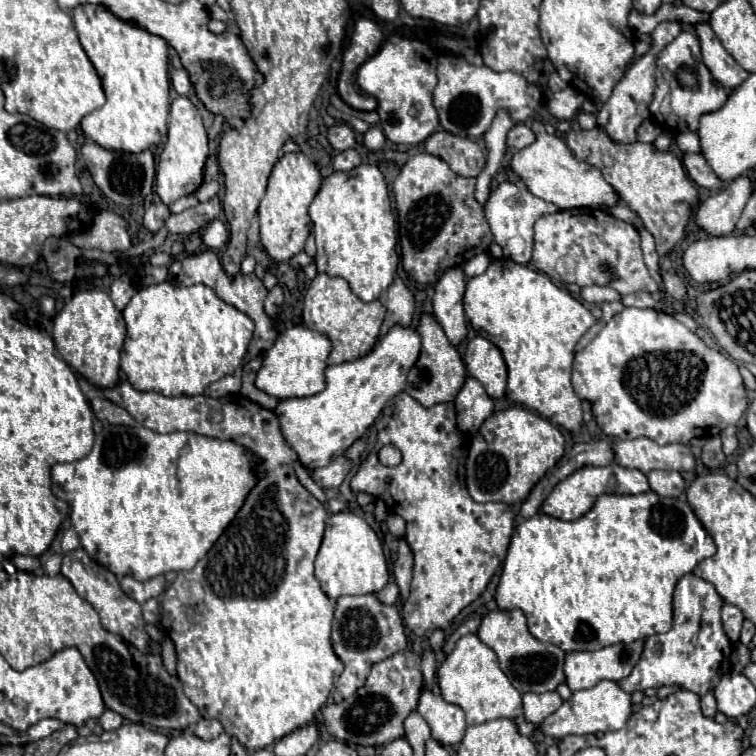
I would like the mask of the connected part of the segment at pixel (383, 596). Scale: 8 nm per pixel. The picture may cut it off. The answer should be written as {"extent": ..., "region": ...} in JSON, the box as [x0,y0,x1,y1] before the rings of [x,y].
{"extent":[377,582,399,604],"region":[[[395,582],[387,584],[381,592],[377,592],[377,598],[383,604],[397,604],[397,600],[399,600],[399,588],[397,588],[397,584]]]}

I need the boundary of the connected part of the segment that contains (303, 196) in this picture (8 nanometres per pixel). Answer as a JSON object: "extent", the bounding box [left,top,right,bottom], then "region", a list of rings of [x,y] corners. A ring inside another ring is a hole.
{"extent":[259,152,321,262],"region":[[[289,152],[285,154],[275,166],[269,176],[267,194],[259,204],[259,222],[261,222],[261,244],[271,260],[285,262],[299,254],[305,246],[305,240],[311,232],[311,218],[307,214],[307,208],[311,200],[315,198],[319,186],[321,186],[321,174],[317,166],[301,152]]]}

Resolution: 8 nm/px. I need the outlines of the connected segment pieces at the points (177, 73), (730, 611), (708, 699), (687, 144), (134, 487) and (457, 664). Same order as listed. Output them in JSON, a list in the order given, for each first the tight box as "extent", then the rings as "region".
[{"extent":[171,68,191,96],"region":[[[179,68],[179,70],[171,70],[171,84],[173,84],[173,90],[181,96],[185,96],[189,90],[191,90],[191,82],[189,82],[189,74],[185,72],[185,68]]]},{"extent":[721,604,745,642],"region":[[[723,604],[721,620],[723,620],[723,628],[725,628],[725,634],[729,636],[729,640],[737,642],[741,626],[743,626],[743,620],[745,620],[743,612],[737,606],[733,606],[733,604]]]},{"extent":[701,690,717,716],"region":[[[709,690],[703,698],[701,698],[701,710],[705,716],[715,716],[717,712],[717,704],[715,704],[715,696],[713,696],[713,690]]]},{"extent":[675,130,701,154],"region":[[[687,130],[687,132],[677,132],[677,134],[675,134],[675,142],[677,142],[677,146],[679,146],[683,152],[687,152],[687,154],[689,154],[689,152],[691,152],[691,154],[697,154],[697,152],[701,150],[697,134],[691,132],[691,130]]]},{"extent":[51,424,259,582],"region":[[[141,424],[135,426],[105,426],[103,432],[95,438],[95,446],[93,450],[77,460],[77,462],[69,462],[69,464],[55,464],[51,468],[51,480],[53,480],[53,494],[65,502],[69,502],[71,506],[71,522],[81,538],[83,548],[87,550],[87,554],[103,564],[107,570],[111,570],[115,576],[133,576],[139,582],[151,580],[159,574],[165,572],[179,572],[179,570],[191,570],[199,558],[203,558],[211,546],[217,542],[217,538],[223,534],[223,530],[229,526],[229,522],[235,518],[235,514],[241,510],[247,494],[253,490],[255,482],[259,480],[253,472],[255,466],[255,456],[253,452],[249,452],[245,446],[233,442],[233,440],[217,440],[217,438],[209,438],[209,436],[201,436],[195,432],[171,432],[171,434],[157,434]]]},{"extent":[437,634,523,724],"region":[[[465,634],[455,642],[455,648],[437,670],[437,684],[443,700],[465,710],[467,724],[483,724],[497,718],[519,718],[523,714],[521,694],[499,668],[495,652],[485,646],[477,634]]]}]

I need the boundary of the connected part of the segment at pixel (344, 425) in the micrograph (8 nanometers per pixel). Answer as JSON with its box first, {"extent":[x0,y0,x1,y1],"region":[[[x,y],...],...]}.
{"extent":[275,326,421,468],"region":[[[393,326],[385,336],[381,336],[377,340],[377,344],[371,348],[369,354],[365,354],[357,360],[351,360],[351,362],[329,366],[327,372],[325,372],[327,374],[327,388],[323,392],[307,396],[307,398],[281,400],[279,406],[275,408],[275,414],[279,418],[279,424],[281,424],[281,430],[285,434],[287,444],[297,452],[301,464],[309,466],[309,468],[319,468],[319,466],[327,466],[337,456],[345,454],[345,450],[355,440],[359,440],[361,434],[375,422],[375,418],[381,414],[385,404],[389,400],[393,400],[397,392],[405,390],[407,372],[417,362],[419,350],[421,350],[421,338],[419,338],[415,328]]]}

